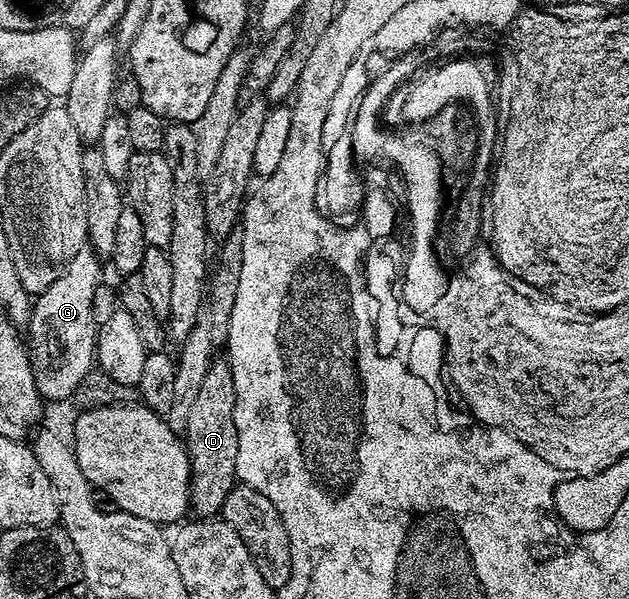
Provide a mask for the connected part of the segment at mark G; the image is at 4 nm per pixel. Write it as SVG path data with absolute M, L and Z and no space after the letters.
M85 248L77 252L77 256L73 256L63 269L63 274L34 299L31 307L31 319L25 327L25 342L29 347L35 387L40 398L48 403L70 399L77 384L85 380L96 361L97 321L93 312L93 292L101 283L99 265L101 259L94 250Z

